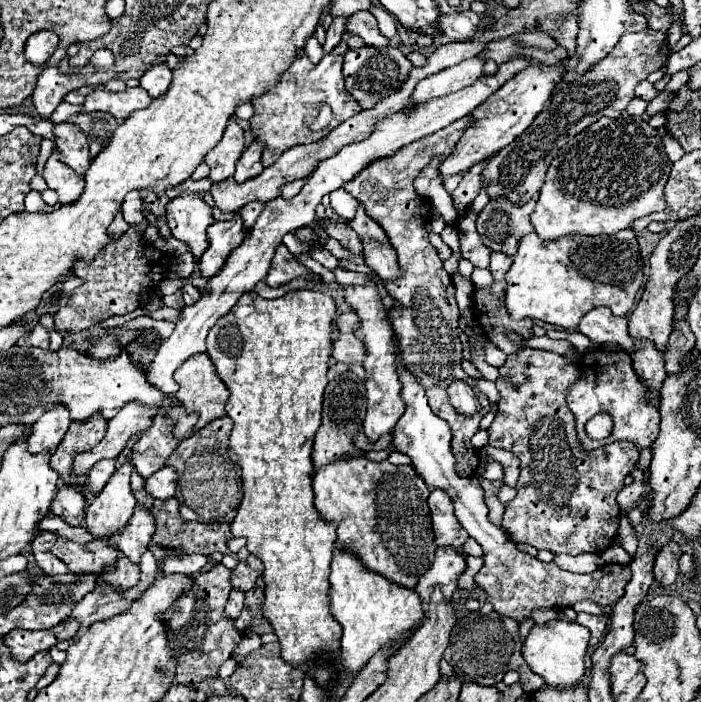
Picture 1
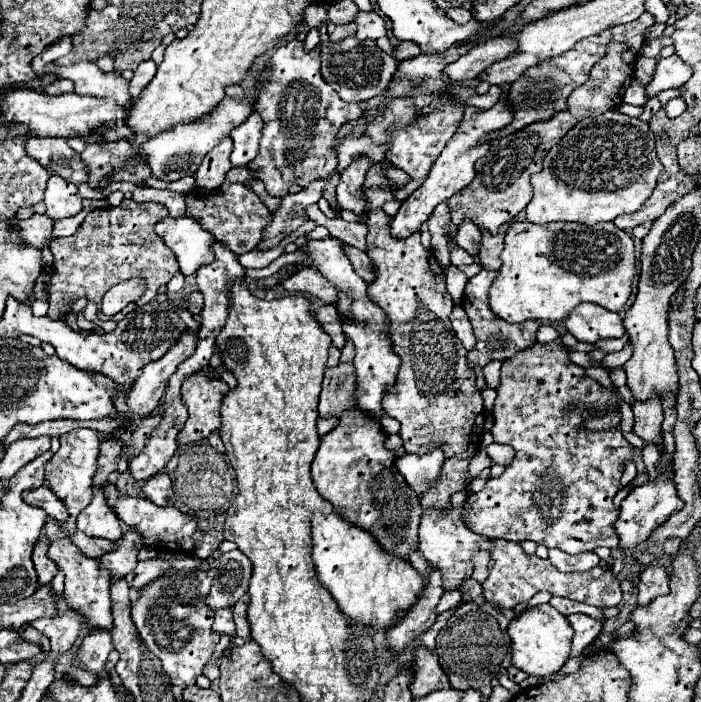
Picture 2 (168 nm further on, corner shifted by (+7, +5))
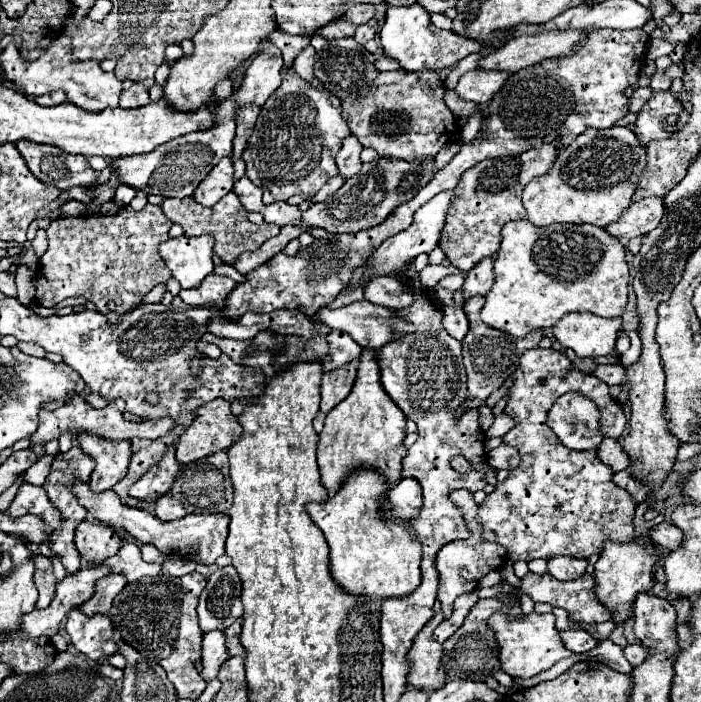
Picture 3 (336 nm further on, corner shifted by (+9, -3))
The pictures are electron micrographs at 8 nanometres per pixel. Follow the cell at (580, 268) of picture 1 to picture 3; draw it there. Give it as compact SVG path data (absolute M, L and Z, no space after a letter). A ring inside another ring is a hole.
M520 219L520 221L512 221L508 223L504 229L502 229L502 245L500 245L500 251L498 251L498 257L496 257L496 263L494 263L494 285L492 289L488 291L486 295L486 303L480 311L480 317L486 325L494 327L494 329L500 329L500 331L506 331L514 337L524 337L526 333L530 333L532 329L546 329L546 327L554 327L556 321L560 317L564 317L566 313L572 313L572 311L580 311L580 313L594 313L594 315L600 315L600 317L622 317L624 313L624 307L626 307L626 299L628 299L628 263L626 263L626 251L622 247L622 243L612 237L610 233L606 233L606 229L602 227L594 227L594 225L568 225L568 223L554 223L554 225L548 225L548 227L534 227L528 219Z

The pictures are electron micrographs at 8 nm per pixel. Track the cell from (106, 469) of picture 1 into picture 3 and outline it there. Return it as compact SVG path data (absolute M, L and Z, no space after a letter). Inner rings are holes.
M82 433L78 437L78 445L96 461L96 467L88 481L92 491L108 491L126 475L126 467L132 455L130 441L114 443L90 433Z

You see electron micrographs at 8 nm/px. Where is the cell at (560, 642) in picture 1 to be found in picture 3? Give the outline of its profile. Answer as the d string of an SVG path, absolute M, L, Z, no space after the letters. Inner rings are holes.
M496 613L494 617L490 617L488 627L494 631L498 647L500 647L502 671L506 671L512 677L530 679L542 671L550 669L560 659L572 657L574 653L570 653L570 649L566 649L562 645L562 639L560 639L560 633L558 633L554 621L556 621L556 617L552 613L546 613L546 615L530 613L530 615L522 615L522 617L510 617L506 613Z

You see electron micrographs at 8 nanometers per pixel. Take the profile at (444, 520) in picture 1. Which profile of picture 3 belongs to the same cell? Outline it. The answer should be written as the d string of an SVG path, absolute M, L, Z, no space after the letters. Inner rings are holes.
M452 491L452 501L458 505L460 513L464 515L464 521L470 529L470 537L462 539L462 541L450 541L446 547L442 547L438 551L436 557L436 569L438 569L438 577L440 577L440 585L438 585L438 601L442 603L442 613L444 617L450 617L452 613L452 603L456 597L474 591L478 587L478 579L482 579L486 573L490 573L492 569L498 569L504 565L504 553L500 549L500 545L494 543L484 543L480 539L480 523L476 521L476 503L472 499L470 491Z

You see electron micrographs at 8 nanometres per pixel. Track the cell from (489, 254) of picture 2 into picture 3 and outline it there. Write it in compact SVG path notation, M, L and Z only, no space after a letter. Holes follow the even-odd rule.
M494 257L482 259L474 269L468 271L468 277L464 281L464 297L474 297L474 295L486 295L492 287L494 281Z

